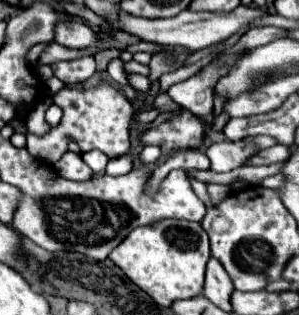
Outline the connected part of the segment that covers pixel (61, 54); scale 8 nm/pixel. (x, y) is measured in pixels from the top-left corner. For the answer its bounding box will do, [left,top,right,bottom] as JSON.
[40,43,74,65]

